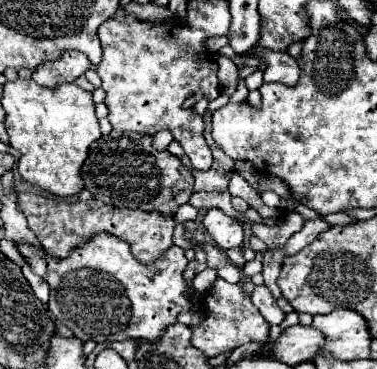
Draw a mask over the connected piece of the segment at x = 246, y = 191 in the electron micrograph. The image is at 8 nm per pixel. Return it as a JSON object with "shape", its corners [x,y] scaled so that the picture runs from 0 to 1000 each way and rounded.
{"shape":[[[623,466],[623,472],[613,477],[613,488],[607,488],[607,520],[613,520],[613,531],[639,531],[645,542],[655,542],[660,558],[676,564],[698,591],[740,591],[740,580],[729,575],[735,564],[703,558],[703,553],[692,547],[692,537],[682,531],[682,520],[645,488],[645,477],[639,477],[634,466]]]}

